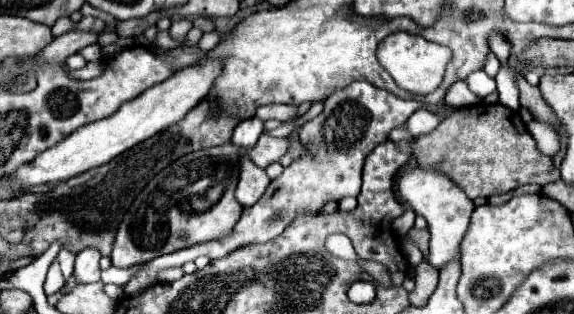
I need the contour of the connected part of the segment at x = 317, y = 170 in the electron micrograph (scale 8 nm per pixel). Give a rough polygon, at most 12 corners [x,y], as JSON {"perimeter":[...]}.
{"perimeter":[[366,80],[298,132],[306,154],[244,208],[230,236],[154,258],[164,268],[278,238],[294,218],[358,196],[364,158],[424,104]]}

